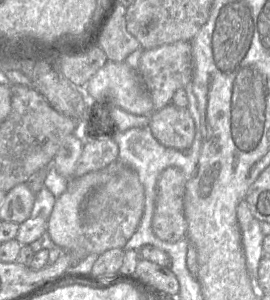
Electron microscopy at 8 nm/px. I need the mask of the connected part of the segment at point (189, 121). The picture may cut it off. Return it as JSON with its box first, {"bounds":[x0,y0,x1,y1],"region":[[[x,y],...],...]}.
{"bounds":[148,102,195,151],"region":[[[172,102],[153,112],[148,126],[160,144],[179,151],[187,151],[195,138],[195,124],[188,107],[177,107]]]}

